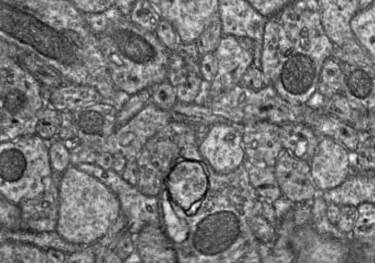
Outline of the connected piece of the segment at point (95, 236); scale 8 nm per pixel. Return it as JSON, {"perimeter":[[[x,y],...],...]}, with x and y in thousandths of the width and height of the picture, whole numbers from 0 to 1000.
{"perimeter":[[[192,627],[165,662],[149,878],[168,909],[195,928],[243,932],[288,882],[320,814],[317,757],[259,677]]]}

